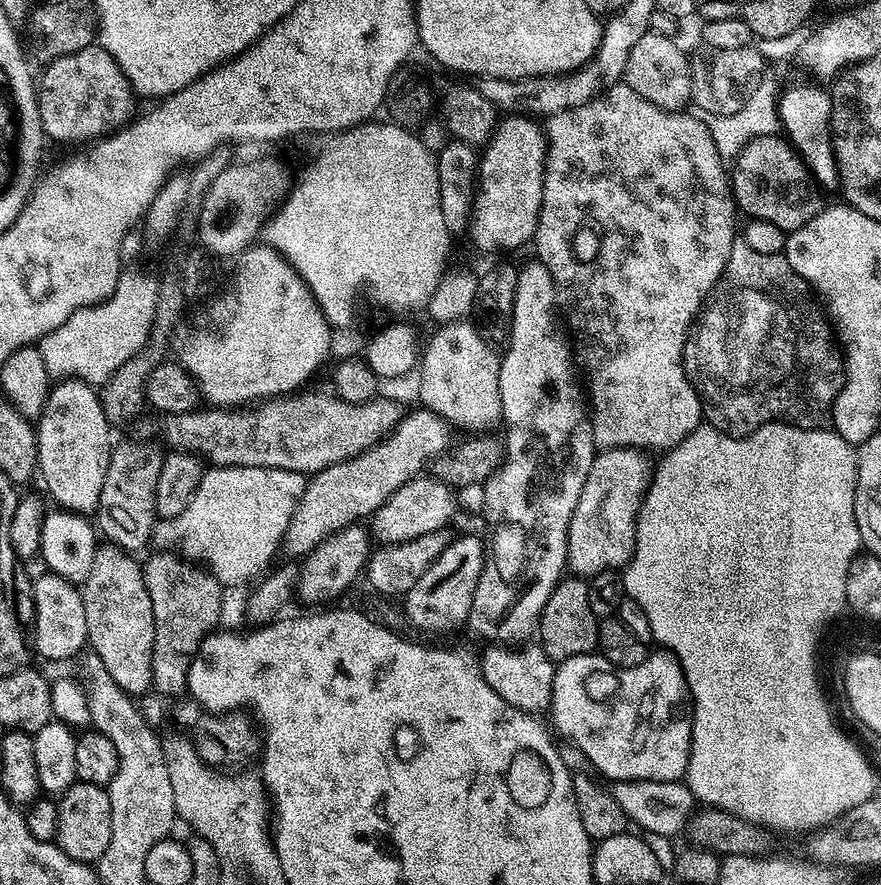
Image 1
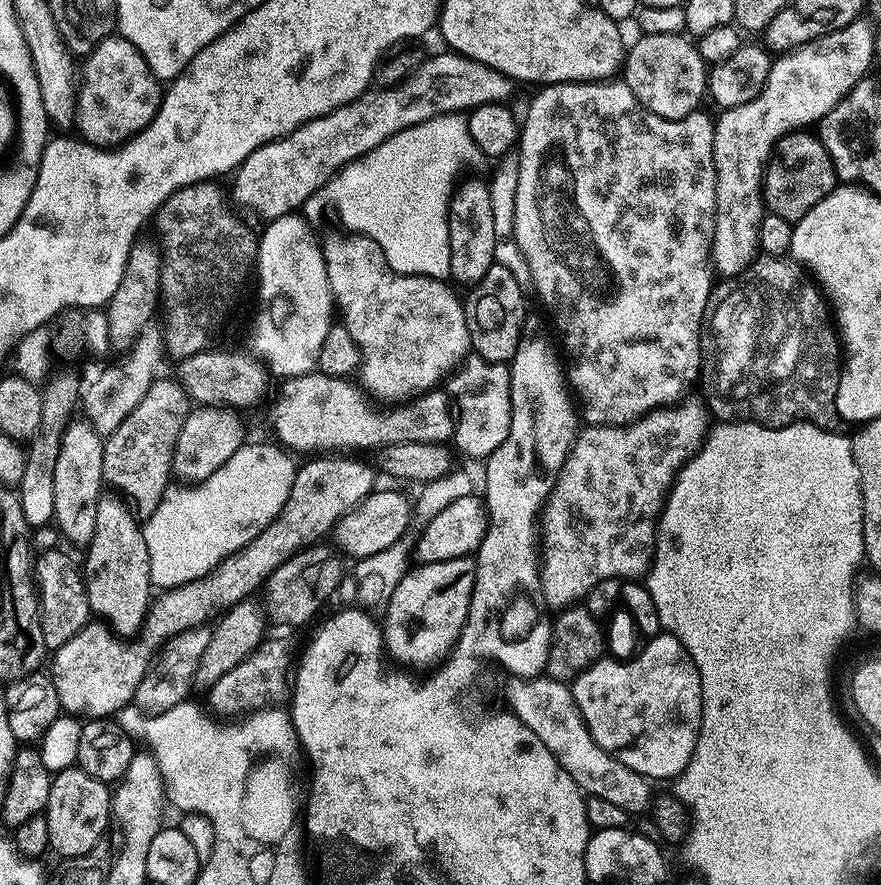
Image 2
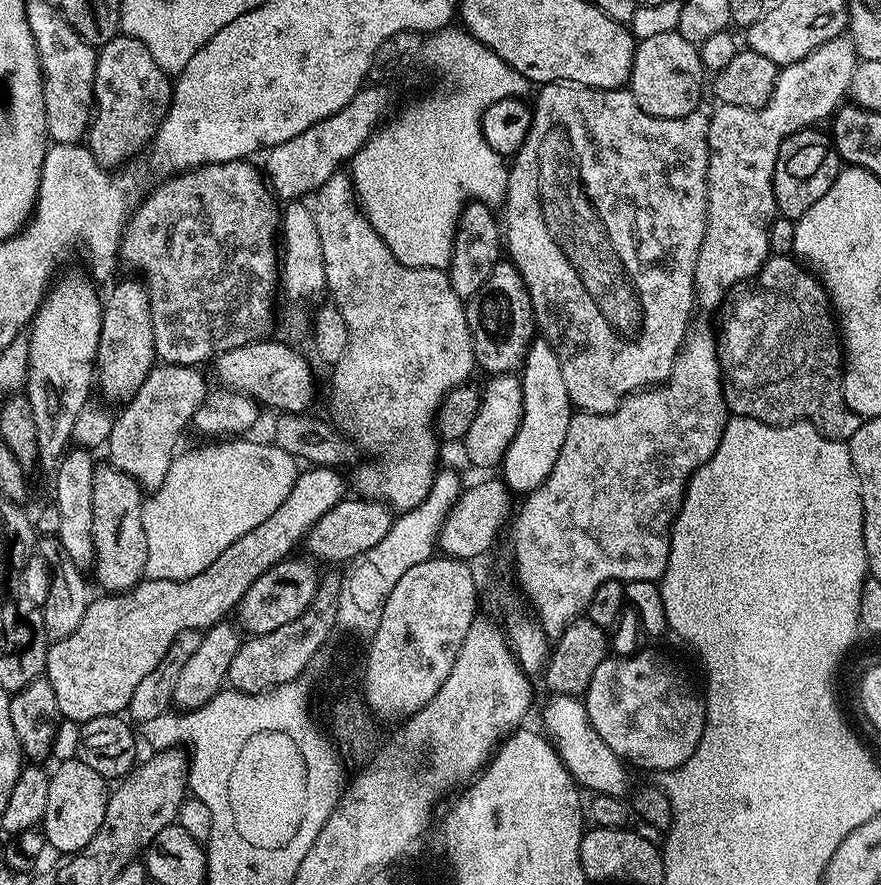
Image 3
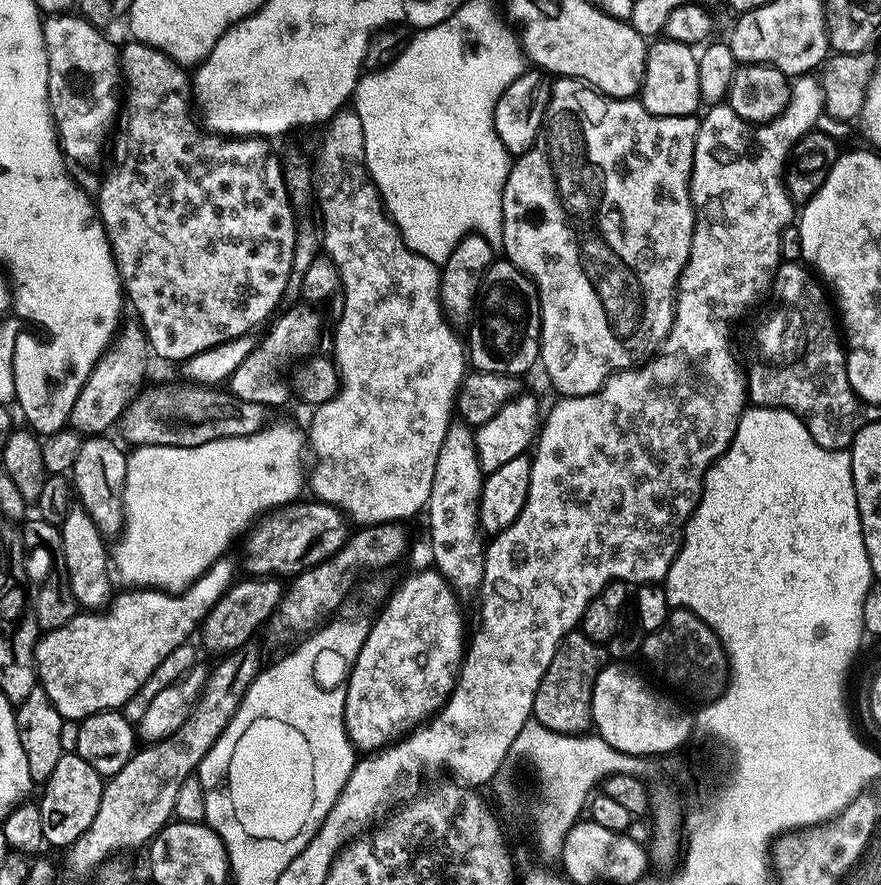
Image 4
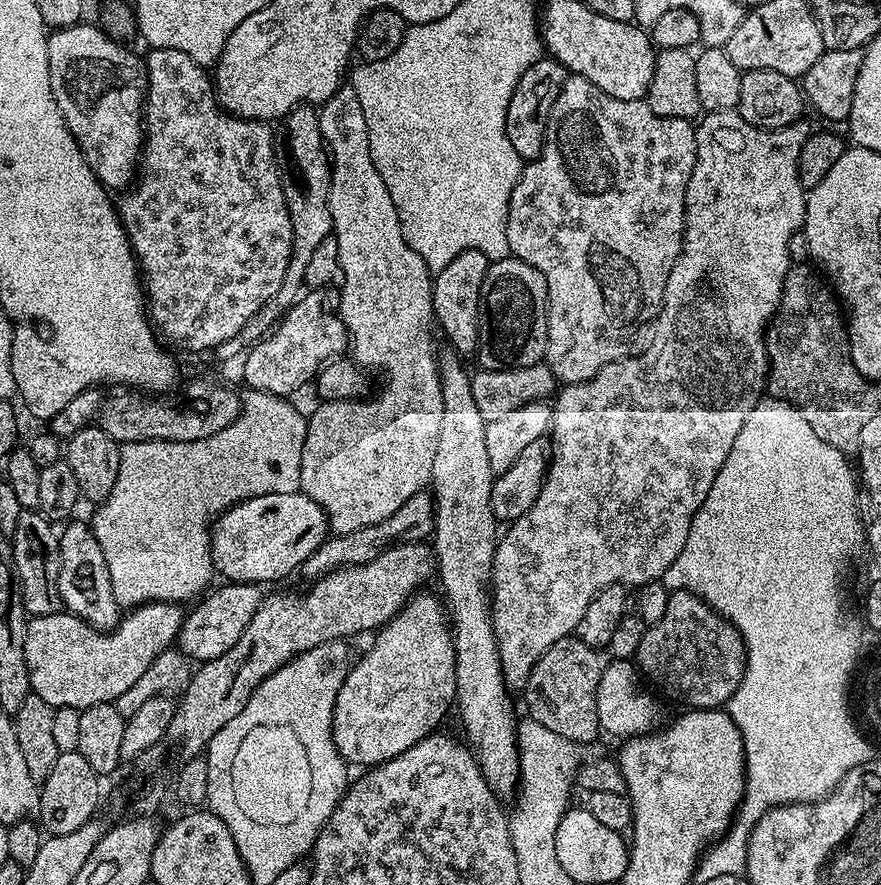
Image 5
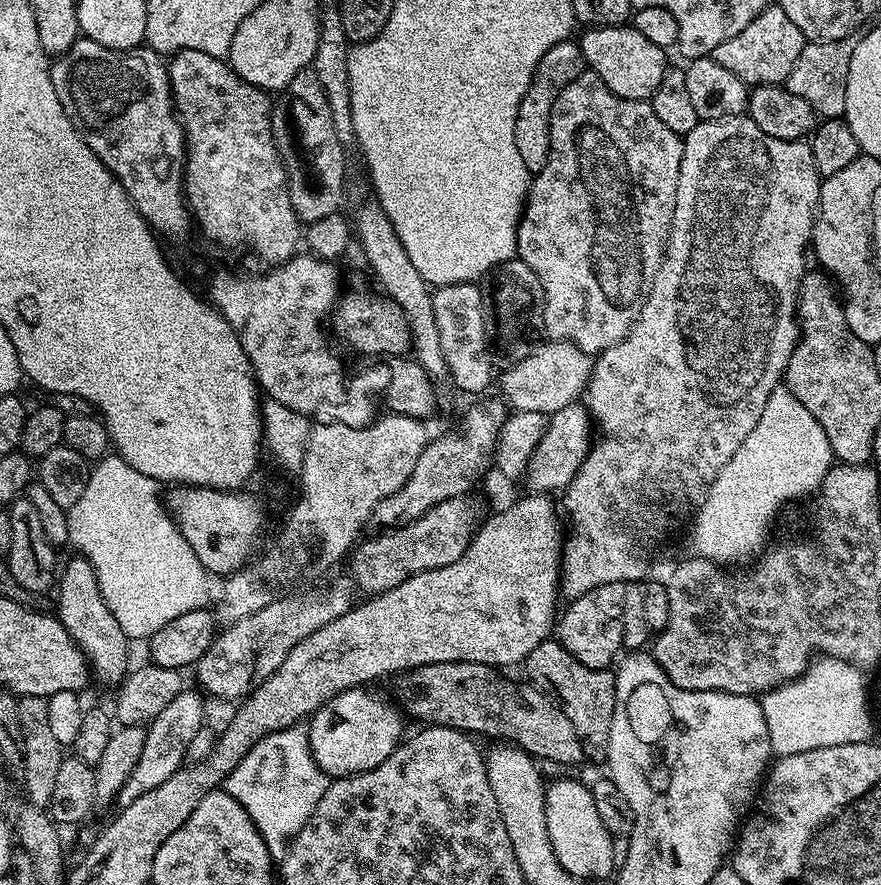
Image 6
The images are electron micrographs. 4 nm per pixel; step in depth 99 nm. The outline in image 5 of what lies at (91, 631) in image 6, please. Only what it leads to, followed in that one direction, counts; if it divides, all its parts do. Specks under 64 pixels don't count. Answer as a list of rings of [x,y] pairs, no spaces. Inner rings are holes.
[[[68,522],[59,529],[60,569],[58,570],[58,594],[64,608],[72,615],[82,618],[92,628],[100,632],[110,632],[120,627],[122,609],[114,598],[114,586],[110,586],[110,570],[106,570],[106,558],[102,555],[102,546],[94,538],[87,523]]]

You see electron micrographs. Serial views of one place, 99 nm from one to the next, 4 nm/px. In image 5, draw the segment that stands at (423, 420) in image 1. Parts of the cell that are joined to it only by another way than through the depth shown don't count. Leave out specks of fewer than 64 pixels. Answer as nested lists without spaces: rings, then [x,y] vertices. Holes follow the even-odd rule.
[[[142,604],[127,613],[120,627],[110,632],[92,628],[67,610],[28,620],[24,653],[32,692],[53,710],[70,707],[83,710],[113,703],[126,694],[146,672],[158,654],[177,643],[186,612],[180,604]]]

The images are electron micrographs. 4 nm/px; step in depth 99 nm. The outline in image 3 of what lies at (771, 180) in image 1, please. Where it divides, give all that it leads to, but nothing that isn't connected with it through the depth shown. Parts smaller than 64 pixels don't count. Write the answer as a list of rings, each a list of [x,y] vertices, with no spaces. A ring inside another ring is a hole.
[[[819,127],[803,128],[790,134],[782,142],[778,150],[778,158],[774,162],[774,198],[776,211],[787,220],[800,220],[830,186],[834,186],[834,178],[838,178],[842,161],[832,144],[832,137],[827,131],[819,132]]]

